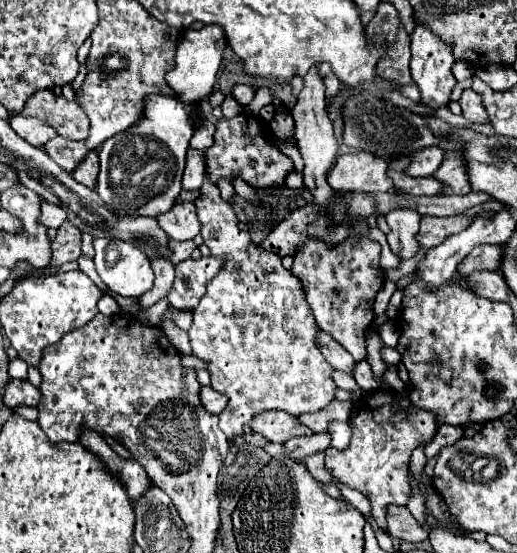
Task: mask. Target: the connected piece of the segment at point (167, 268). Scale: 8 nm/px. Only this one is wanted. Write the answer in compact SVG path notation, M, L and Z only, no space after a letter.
M154 259L154 261L152 261L152 269L154 269L154 273L156 273L156 281L154 281L152 289L140 297L140 305L142 305L142 307L150 307L150 305L154 305L158 299L166 297L168 291L172 289L172 283L174 283L174 265L172 265L170 261Z

